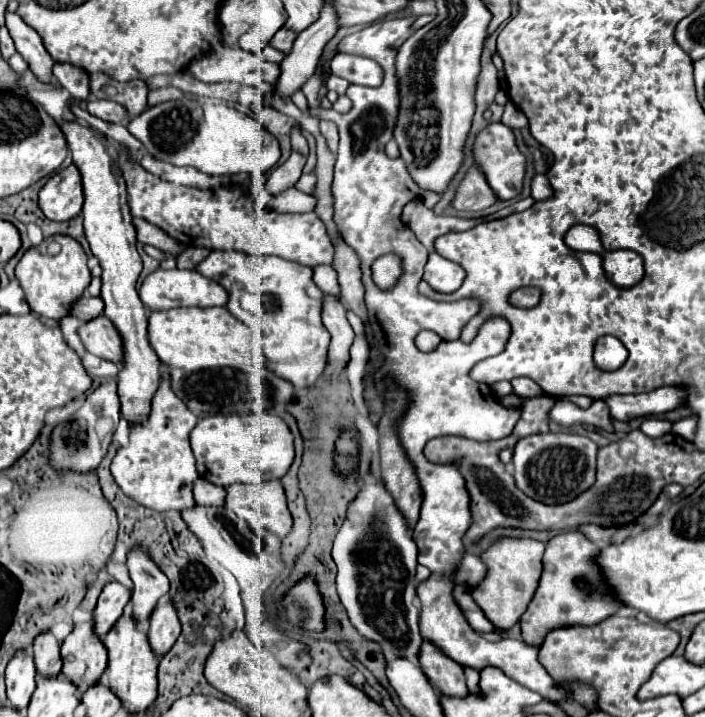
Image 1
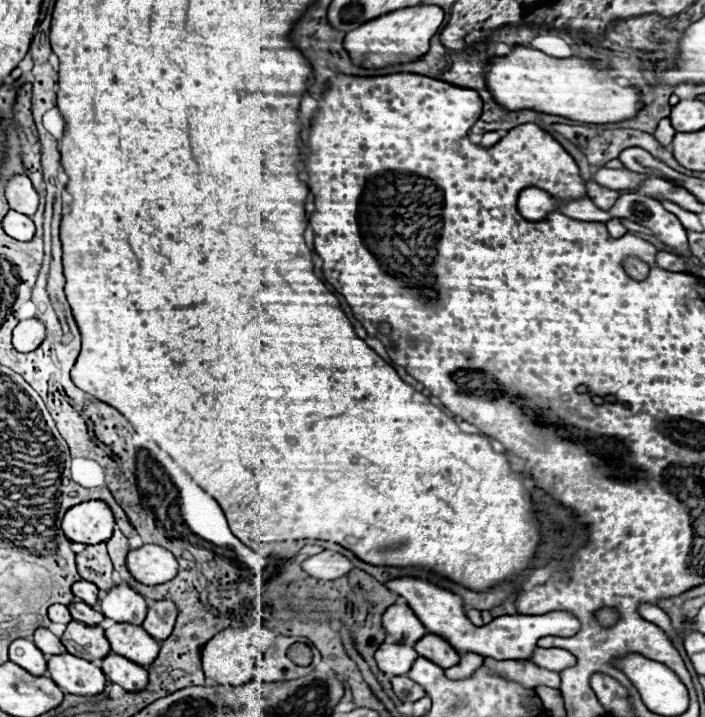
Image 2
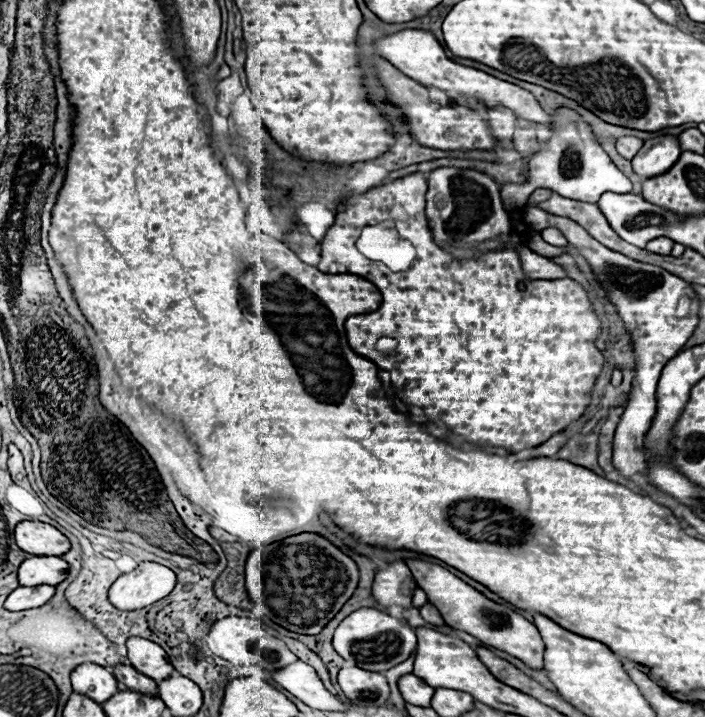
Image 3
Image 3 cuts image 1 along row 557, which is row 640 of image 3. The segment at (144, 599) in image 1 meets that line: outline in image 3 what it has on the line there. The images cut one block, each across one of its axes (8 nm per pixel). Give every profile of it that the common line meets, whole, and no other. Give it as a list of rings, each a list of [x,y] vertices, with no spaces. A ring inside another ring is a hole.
[[[128,638],[126,646],[128,646],[128,660],[140,674],[156,682],[162,682],[164,678],[172,676],[174,666],[168,662],[164,650],[154,642],[148,642],[146,638]]]

